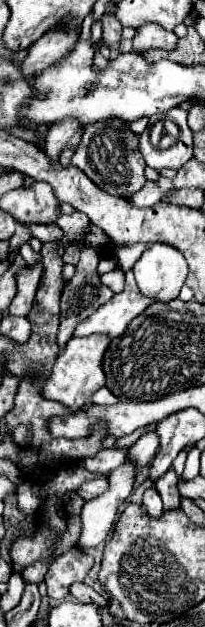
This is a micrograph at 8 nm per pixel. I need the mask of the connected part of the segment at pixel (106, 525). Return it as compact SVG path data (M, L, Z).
M123 463L121 467L111 471L109 477L111 487L103 495L87 501L81 509L81 537L75 549L85 551L97 547L107 539L109 531L115 525L117 509L129 497L133 481L135 481L135 471L129 463Z

